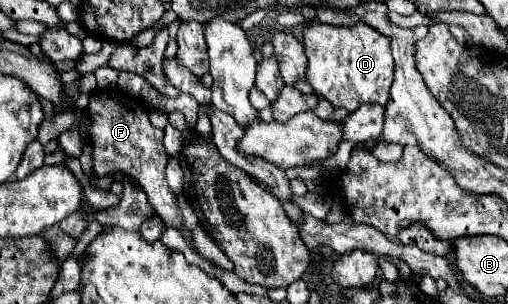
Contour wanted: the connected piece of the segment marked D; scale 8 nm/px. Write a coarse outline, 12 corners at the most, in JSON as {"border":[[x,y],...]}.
{"border":[[357,23],[303,29],[307,81],[335,109],[385,105],[389,39]]}

